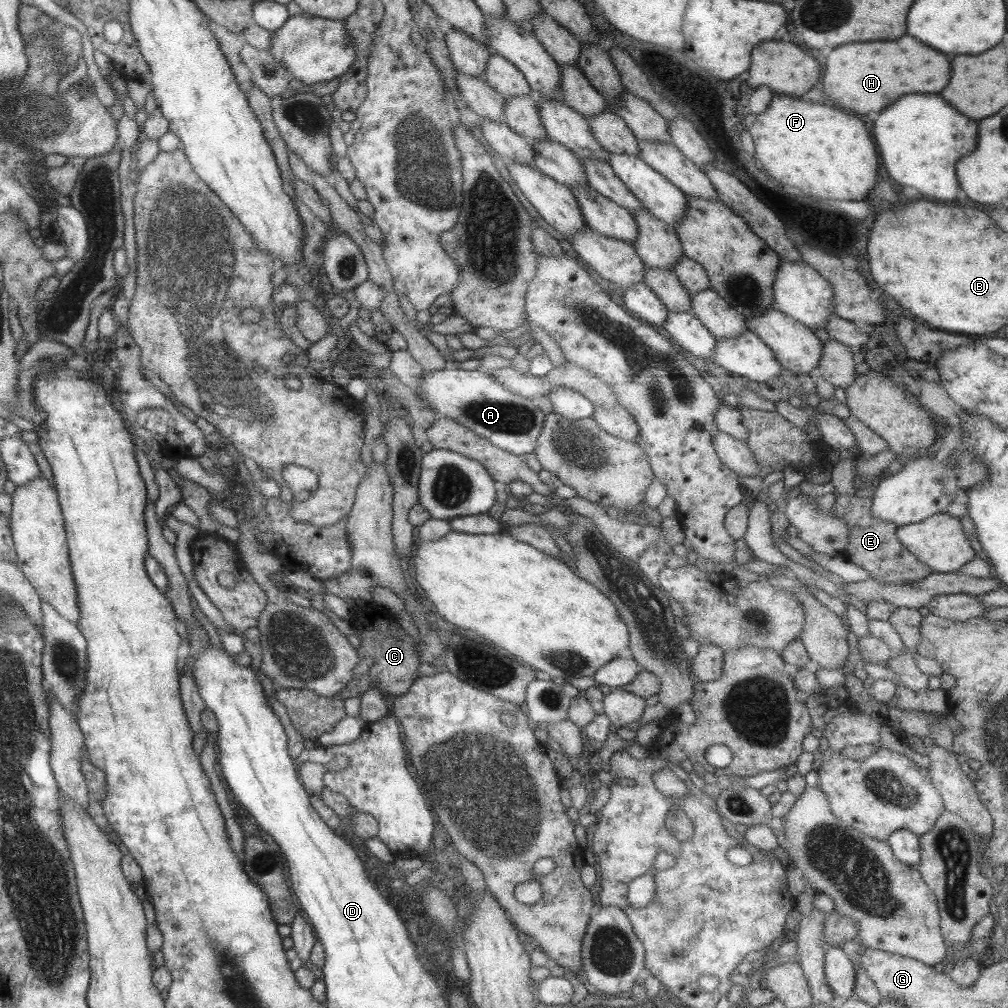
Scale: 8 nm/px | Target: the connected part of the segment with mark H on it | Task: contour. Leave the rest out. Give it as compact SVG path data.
M905 34L891 42L875 40L865 44L837 46L825 58L821 84L825 94L831 96L835 102L839 102L843 108L849 108L857 114L867 114L883 110L901 94L913 94L913 92L937 94L941 92L941 88L945 88L949 76L951 76L951 64L945 54Z

